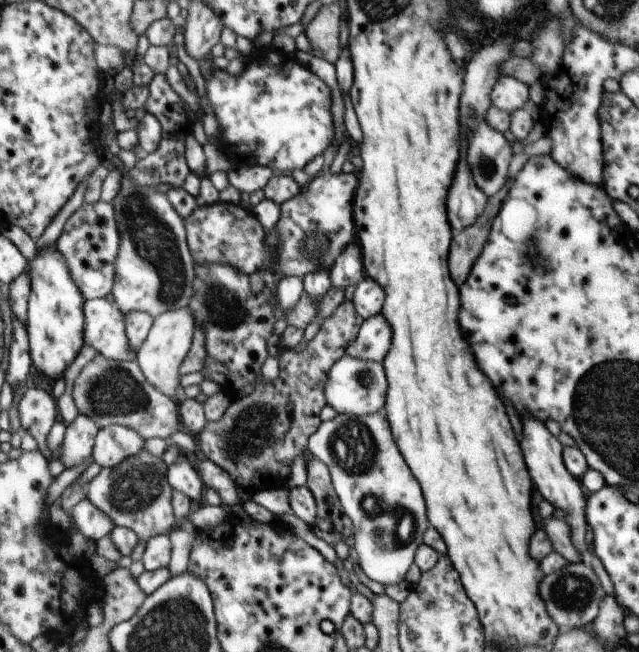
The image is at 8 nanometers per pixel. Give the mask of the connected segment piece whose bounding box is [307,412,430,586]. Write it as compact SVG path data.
M375 413L372 415L356 416L348 414L338 414L334 420L329 422L321 422L320 427L309 437L309 442L307 443L307 449L315 456L317 460L323 462L324 465L328 466L332 470L332 484L336 482L334 490L339 496L339 500L343 506L344 516L351 521L351 526L353 527L352 537L354 538L354 550L358 553L358 560L360 564L358 570L363 570L364 574L373 581L382 583L382 585L391 585L402 582L405 580L406 573L408 572L410 566L415 560L415 553L419 546L423 543L423 533L430 527L428 518L426 518L426 508L424 508L424 498L422 498L422 490L418 486L418 480L412 476L412 472L408 470L402 454L398 452L396 444L394 444L394 438L390 434L390 428L388 428L388 422L382 414Z

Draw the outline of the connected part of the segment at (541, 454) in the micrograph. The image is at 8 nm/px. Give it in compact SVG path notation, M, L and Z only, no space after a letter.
M527 413L526 418L524 418L524 432L522 432L522 438L520 440L524 440L524 456L528 456L528 468L532 468L532 476L536 476L536 488L540 490L540 494L554 506L554 508L560 508L562 511L565 511L563 520L566 522L566 525L569 529L569 538L573 548L576 548L576 551L582 555L582 560L584 561L584 556L586 556L586 536L584 536L584 532L586 532L586 522L587 516L584 516L584 508L586 507L586 494L584 494L584 490L582 490L582 484L580 484L580 480L574 478L574 475L566 468L565 462L562 462L563 453L562 453L562 444L546 430L546 426L542 424L542 422L538 422L535 417L530 416Z

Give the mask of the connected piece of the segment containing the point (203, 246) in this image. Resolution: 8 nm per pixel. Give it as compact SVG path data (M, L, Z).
M219 201L211 206L197 207L191 216L185 218L184 226L186 226L186 236L188 236L188 246L192 250L192 256L200 263L223 263L238 268L239 272L250 276L273 266L273 256L265 250L267 232L264 231L256 216L241 204Z

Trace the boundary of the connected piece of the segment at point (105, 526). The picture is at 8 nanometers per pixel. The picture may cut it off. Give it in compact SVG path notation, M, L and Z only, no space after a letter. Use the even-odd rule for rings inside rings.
M85 499L71 511L75 526L88 539L100 543L102 538L109 536L117 526L110 516L107 516L99 507L96 507L89 499Z

